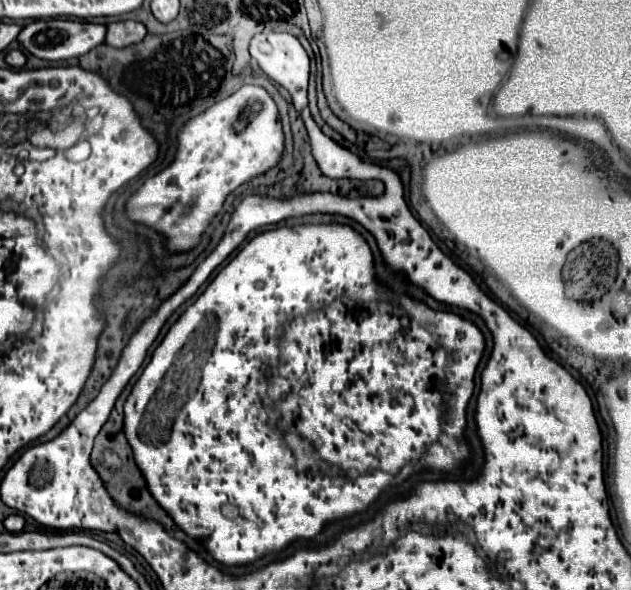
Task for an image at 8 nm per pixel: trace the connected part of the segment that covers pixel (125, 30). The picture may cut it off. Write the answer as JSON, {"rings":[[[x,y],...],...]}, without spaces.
{"rings":[[[117,21],[117,23],[107,23],[107,35],[105,35],[105,45],[111,47],[127,47],[143,41],[147,35],[147,29],[139,21]]]}

